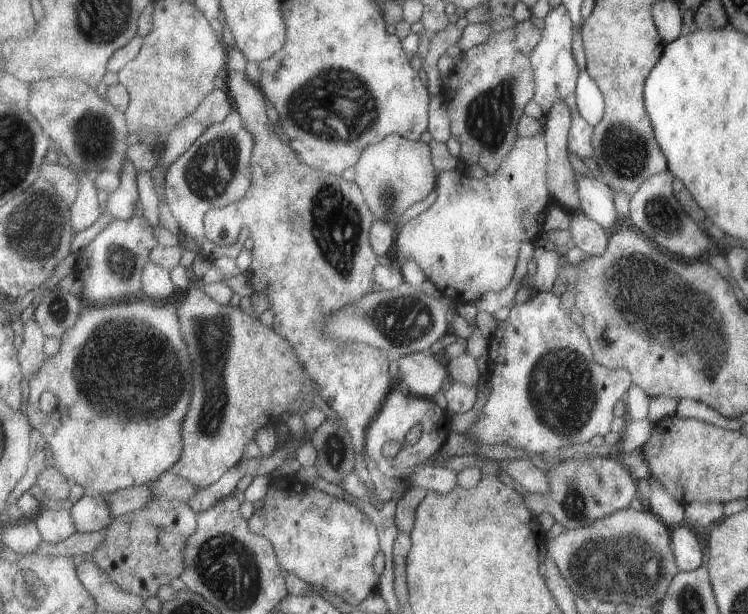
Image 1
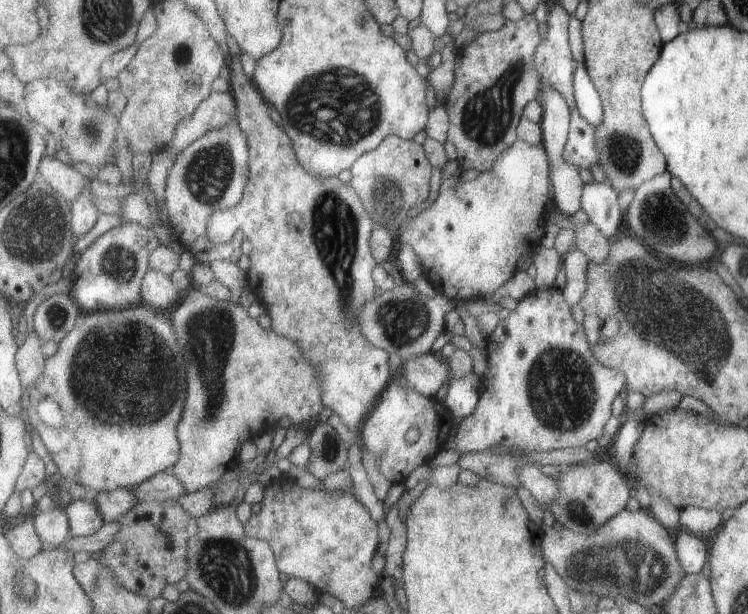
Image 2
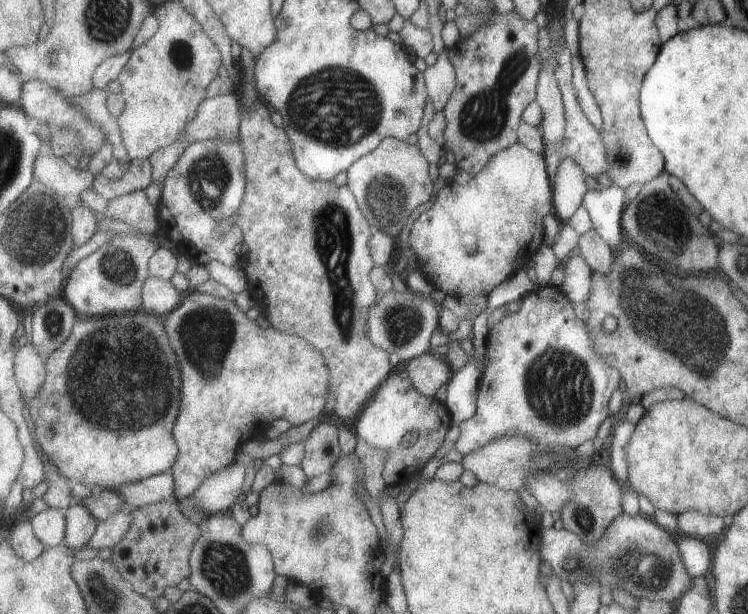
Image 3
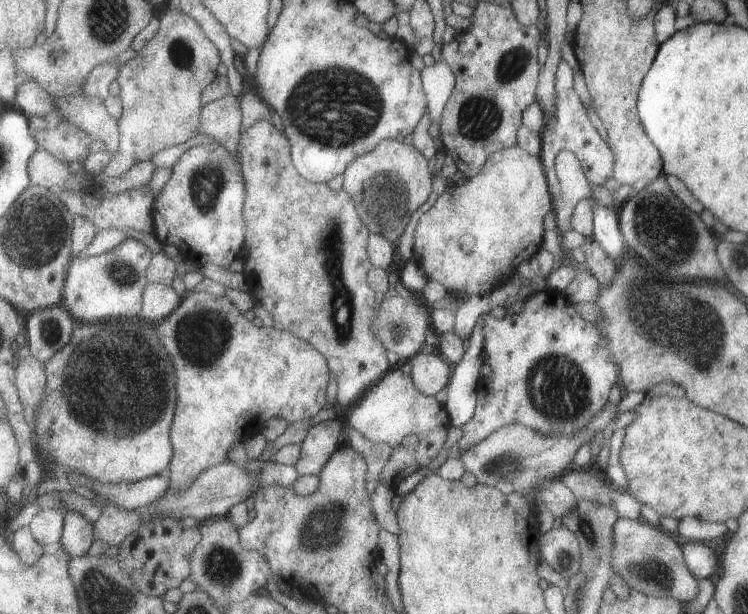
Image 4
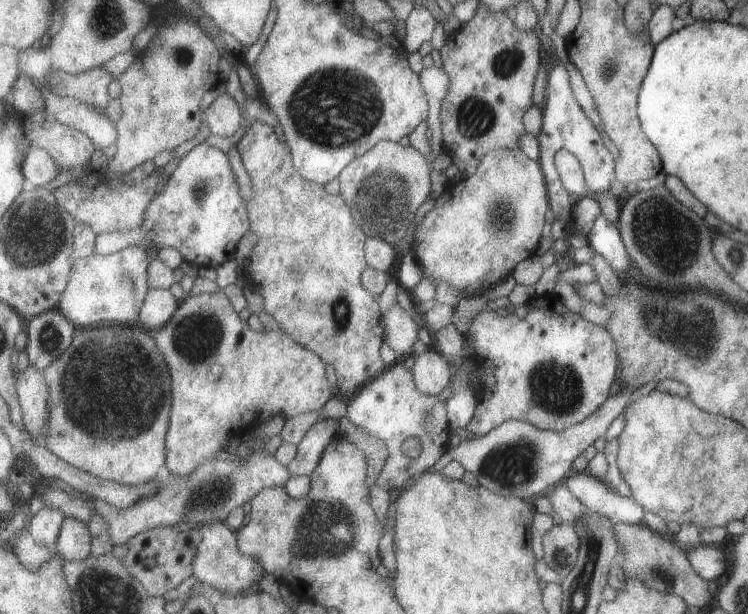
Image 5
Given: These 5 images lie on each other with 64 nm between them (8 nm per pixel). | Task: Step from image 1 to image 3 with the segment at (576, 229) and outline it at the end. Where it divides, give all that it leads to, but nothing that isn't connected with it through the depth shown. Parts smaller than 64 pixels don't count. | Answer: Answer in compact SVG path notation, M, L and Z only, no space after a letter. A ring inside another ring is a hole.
M589 230L585 232L581 238L579 238L579 246L581 250L581 256L583 260L587 262L587 266L593 270L593 274L599 274L599 276L605 276L613 270L613 250L609 246L605 246L603 238L597 236L595 230Z

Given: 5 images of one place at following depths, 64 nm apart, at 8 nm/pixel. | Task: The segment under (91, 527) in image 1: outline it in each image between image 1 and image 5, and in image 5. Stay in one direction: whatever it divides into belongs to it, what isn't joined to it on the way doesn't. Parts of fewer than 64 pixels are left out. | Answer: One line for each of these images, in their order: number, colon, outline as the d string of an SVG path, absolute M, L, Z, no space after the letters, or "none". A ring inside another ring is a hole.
2: M79 500L79 502L73 502L67 510L69 510L73 538L93 536L101 532L101 528L107 524L105 516L101 516L101 510L97 508L95 502Z
3: M73 504L67 510L67 546L77 550L85 550L91 540L95 538L95 532L99 528L99 520L93 516L93 512L89 512L87 506Z
4: M69 510L65 518L65 534L61 546L73 558L79 558L79 556L87 556L93 542L95 542L95 524L91 524L79 512Z
5: M67 516L61 536L57 540L57 550L61 556L65 556L67 562L73 560L87 560L91 558L91 532L89 526L77 518Z

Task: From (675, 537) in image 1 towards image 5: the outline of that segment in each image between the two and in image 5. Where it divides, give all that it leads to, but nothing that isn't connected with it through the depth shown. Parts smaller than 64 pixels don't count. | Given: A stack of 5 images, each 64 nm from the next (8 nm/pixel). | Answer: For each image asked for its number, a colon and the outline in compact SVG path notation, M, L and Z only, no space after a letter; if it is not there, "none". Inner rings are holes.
2: M675 530L673 538L675 538L675 550L677 550L677 558L679 558L683 572L693 574L693 576L701 574L701 568L707 560L707 548L699 540L699 536L691 532Z
3: M677 536L677 546L687 574L691 578L703 578L703 574L713 566L713 552L709 552L699 538Z
4: M681 542L681 552L683 552L683 560L687 570L695 576L695 580L711 580L717 574L719 562L717 562L717 554L707 548L701 542Z
5: M693 546L685 550L685 558L691 564L693 572L707 580L719 580L725 576L727 568L727 558L723 550L717 550L713 546Z

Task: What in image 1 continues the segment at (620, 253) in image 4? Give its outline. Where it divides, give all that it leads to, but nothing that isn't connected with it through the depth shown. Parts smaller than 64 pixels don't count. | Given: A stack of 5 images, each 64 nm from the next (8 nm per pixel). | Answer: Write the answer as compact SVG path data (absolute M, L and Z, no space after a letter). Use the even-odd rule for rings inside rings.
M577 176L577 190L581 214L585 214L595 224L603 226L607 232L611 232L621 224L621 216L613 208L615 192L605 182Z

